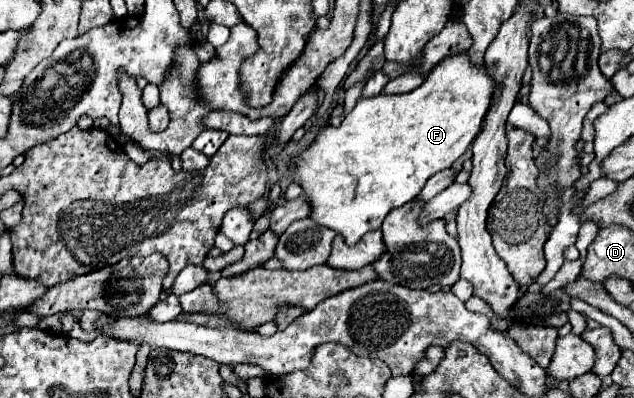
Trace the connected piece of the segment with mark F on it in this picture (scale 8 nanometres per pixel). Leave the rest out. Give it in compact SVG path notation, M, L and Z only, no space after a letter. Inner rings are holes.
M465 51L439 61L411 93L379 93L375 97L359 99L355 109L343 117L341 127L323 127L313 145L297 159L291 179L305 189L305 197L311 203L311 217L319 225L343 235L347 245L355 245L367 231L379 229L391 209L415 199L431 175L451 167L467 151L481 131L497 89L499 85L489 73L489 67L485 63L473 63Z

